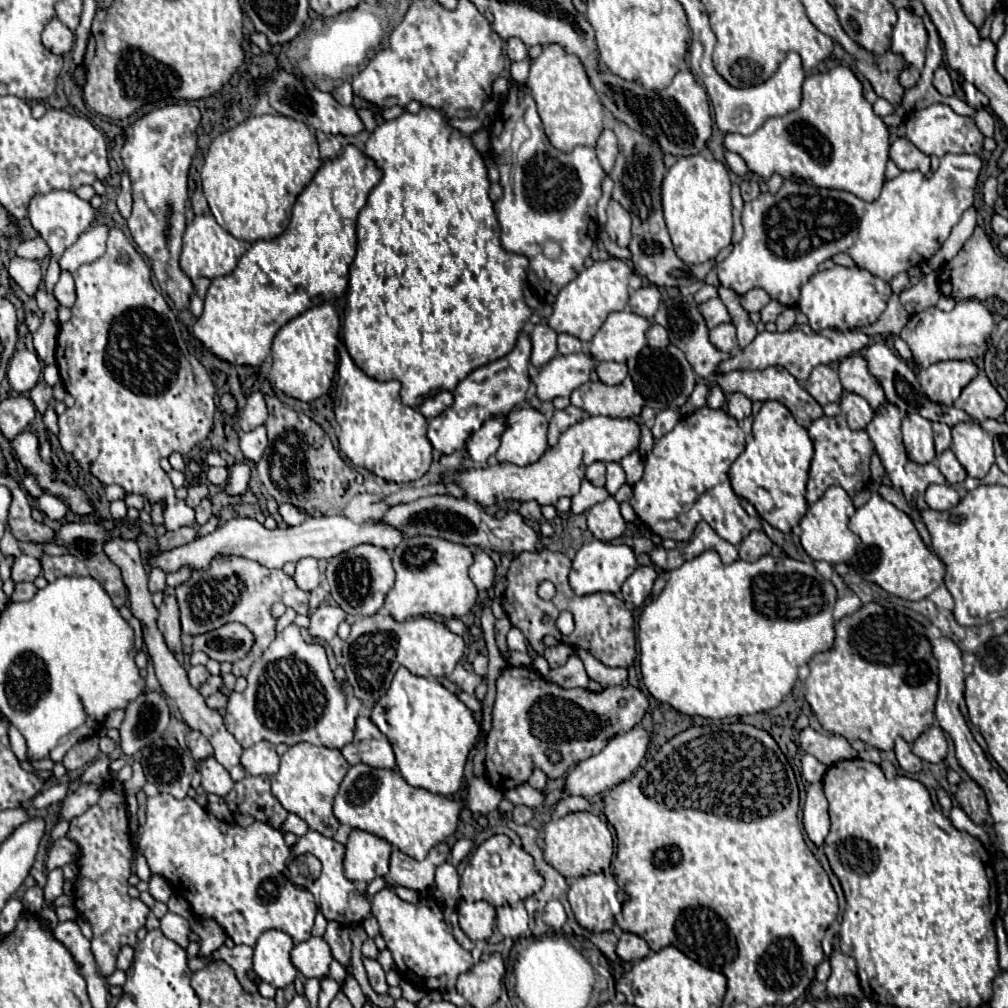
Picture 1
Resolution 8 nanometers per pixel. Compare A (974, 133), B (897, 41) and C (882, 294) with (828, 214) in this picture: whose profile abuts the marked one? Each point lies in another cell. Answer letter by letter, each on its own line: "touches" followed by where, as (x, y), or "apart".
A: touches (959, 153)
B: apart
C: touches (872, 273)

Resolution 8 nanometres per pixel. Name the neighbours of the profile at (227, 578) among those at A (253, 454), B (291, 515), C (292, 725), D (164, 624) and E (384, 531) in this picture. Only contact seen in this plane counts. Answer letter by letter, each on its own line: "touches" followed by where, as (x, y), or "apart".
A: apart
B: apart
C: touches (260, 655)
D: touches (179, 613)
E: touches (239, 556)

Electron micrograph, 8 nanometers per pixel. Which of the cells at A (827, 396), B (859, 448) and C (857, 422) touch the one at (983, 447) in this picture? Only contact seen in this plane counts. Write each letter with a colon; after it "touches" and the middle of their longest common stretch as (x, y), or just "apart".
A: apart
B: apart
C: apart

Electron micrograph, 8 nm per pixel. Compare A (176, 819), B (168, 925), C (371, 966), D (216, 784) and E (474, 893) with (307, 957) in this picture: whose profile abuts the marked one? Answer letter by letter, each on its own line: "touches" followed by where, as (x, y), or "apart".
A: touches (304, 941)
B: apart
C: apart
D: apart
E: apart

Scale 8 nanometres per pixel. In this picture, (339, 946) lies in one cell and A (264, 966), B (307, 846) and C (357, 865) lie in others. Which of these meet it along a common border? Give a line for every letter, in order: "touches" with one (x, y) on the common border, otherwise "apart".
A: apart
B: touches (338, 923)
C: apart

